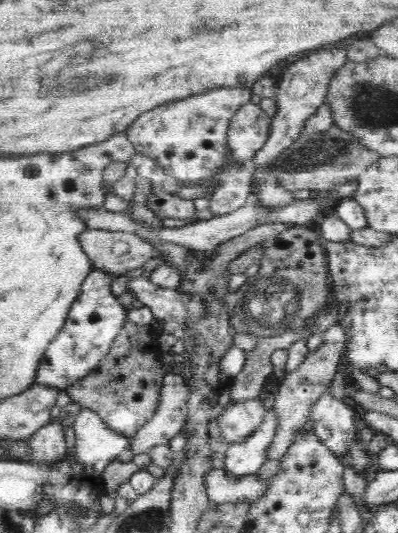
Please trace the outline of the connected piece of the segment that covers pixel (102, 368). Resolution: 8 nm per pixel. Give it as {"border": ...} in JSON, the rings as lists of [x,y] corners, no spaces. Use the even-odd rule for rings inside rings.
{"border":[[[125,320],[108,352],[91,373],[74,382],[65,393],[72,404],[96,413],[109,430],[128,438],[156,412],[165,373],[161,369],[160,342],[157,341],[160,332],[152,324],[137,325]]]}

